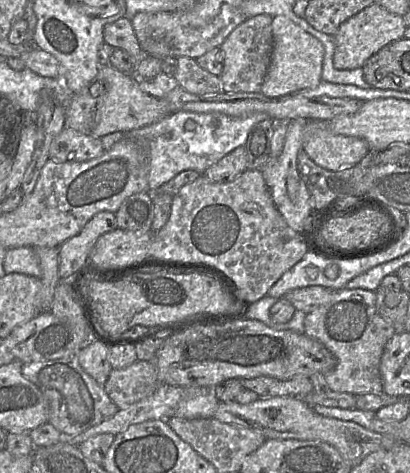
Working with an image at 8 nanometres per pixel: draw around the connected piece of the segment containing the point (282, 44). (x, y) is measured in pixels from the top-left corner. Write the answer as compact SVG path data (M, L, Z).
M286 16L272 19L273 50L261 92L268 98L280 98L300 90L314 88L322 81L324 46Z

